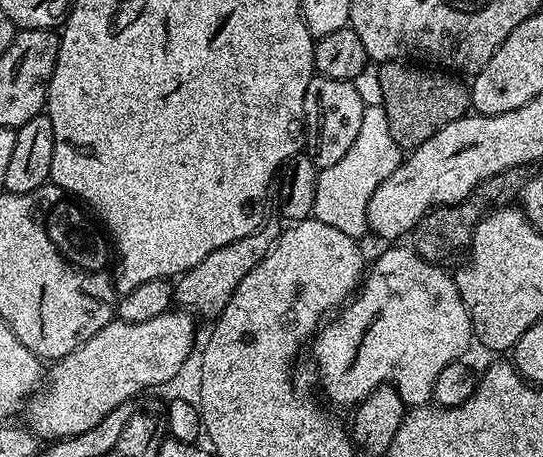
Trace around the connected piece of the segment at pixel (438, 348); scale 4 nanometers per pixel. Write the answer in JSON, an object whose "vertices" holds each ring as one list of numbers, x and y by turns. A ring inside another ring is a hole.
{"vertices":[[402,245,387,246,390,248,371,267,369,264,360,290,329,320,330,324,327,322,321,328,312,343,314,359,318,362,318,375,326,386,327,397,347,409,361,403,364,397,368,397,368,393,372,393,372,389,383,385,394,387,406,402,407,408,429,404,436,377,448,365,461,360,472,344,468,309,464,309,464,301,453,278,449,274,445,275,441,266,418,256,413,246,398,246],[361,331,354,360,350,363,350,338]]}

